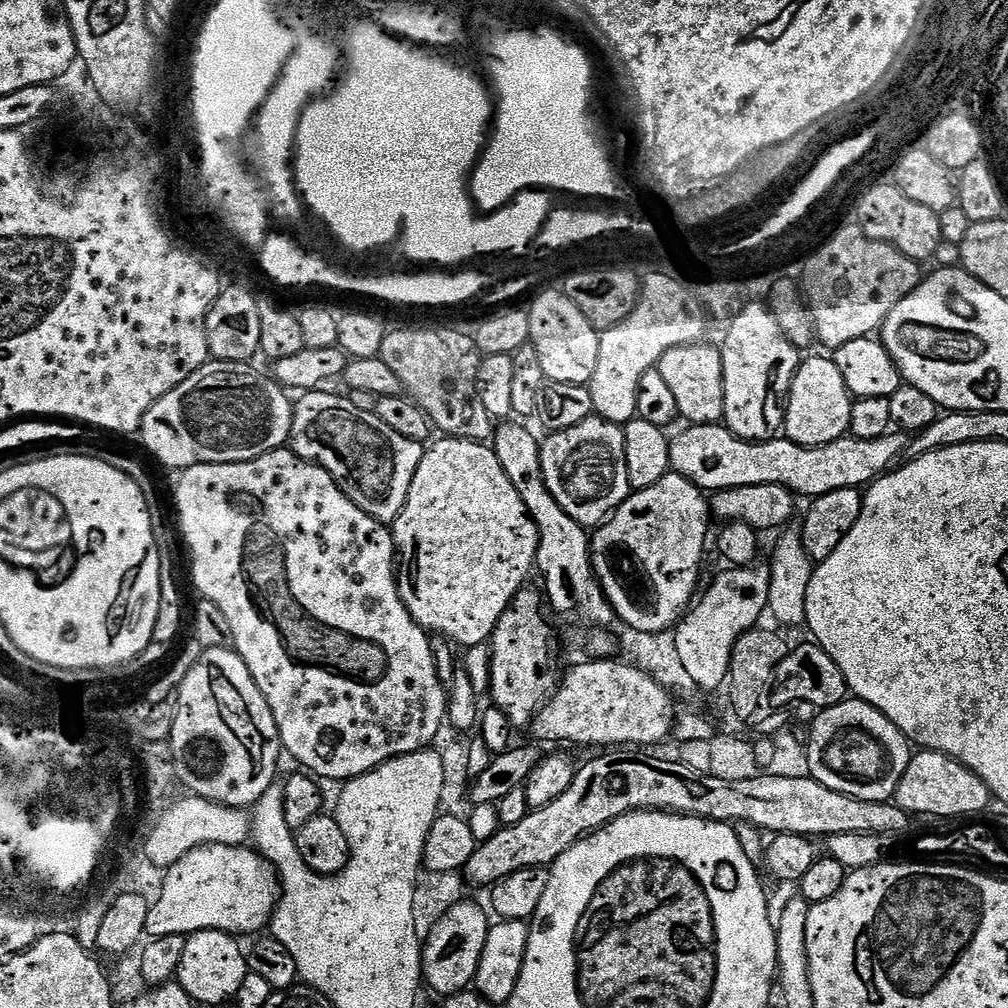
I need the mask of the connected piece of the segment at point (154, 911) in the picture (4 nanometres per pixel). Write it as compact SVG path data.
M202 845L179 858L164 872L164 889L158 902L148 910L147 935L189 937L193 932L205 932L213 928L227 932L230 936L243 937L243 932L260 934L272 923L278 899L278 877L276 869L252 846Z

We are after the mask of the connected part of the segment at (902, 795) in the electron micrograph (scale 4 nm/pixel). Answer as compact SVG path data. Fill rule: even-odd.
M920 750L912 757L906 766L906 774L896 787L894 803L902 810L906 810L913 817L924 816L962 816L976 818L988 808L988 803L993 803L992 792L978 778L978 774L971 772L965 764L960 764L953 756L941 752Z

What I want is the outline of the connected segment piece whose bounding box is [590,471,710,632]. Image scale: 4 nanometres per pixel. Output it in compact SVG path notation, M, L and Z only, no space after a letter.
M669 471L667 476L654 482L654 486L635 489L591 533L592 552L611 553L612 548L625 548L636 555L637 562L648 575L651 595L660 592L660 616L652 620L652 628L657 628L659 632L671 629L688 612L697 595L696 583L700 580L704 543L710 540L708 520L709 497L694 482Z

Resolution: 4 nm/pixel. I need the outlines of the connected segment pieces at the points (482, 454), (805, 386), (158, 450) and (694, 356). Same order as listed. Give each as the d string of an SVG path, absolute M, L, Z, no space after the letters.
M440 438L433 448L424 453L422 462L414 474L414 482L410 486L410 494L406 498L406 506L398 514L398 518L390 525L392 541L396 547L396 585L400 591L406 610L420 623L420 627L429 634L444 636L453 645L461 644L461 649L467 650L479 644L488 644L492 632L498 626L502 614L510 606L516 593L525 587L528 571L533 571L536 562L536 551L540 541L540 531L532 521L531 514L526 510L522 498L518 498L518 490L506 478L506 470L498 462L495 451L487 443L479 440L457 440L455 438Z
M812 356L801 359L800 367L792 376L784 409L783 435L795 444L807 448L829 444L848 435L850 410L853 397L846 382L842 382L842 372L838 370L835 359Z
M209 359L208 363L203 364L198 370L194 370L194 374L190 374L190 378L186 378L186 382L182 382L182 386L170 390L170 394L166 394L158 402L154 402L154 406L150 406L150 410L145 414L138 433L139 439L144 439L144 444L148 447L149 454L158 463L165 464L168 468L183 470L185 468L193 468L199 464L237 464L238 462L246 462L267 452L275 452L277 448L285 447L289 443L292 434L293 401L291 399L288 401L289 393L281 388L271 375L265 374L263 376L258 369L252 367L256 366L251 363L243 364L242 362Z
M708 342L678 346L674 350L666 350L666 354L662 354L658 367L666 386L670 386L670 391L674 394L674 402L678 402L680 416L688 419L689 425L718 424L723 421L724 383L722 382L722 358L719 347L711 348Z

